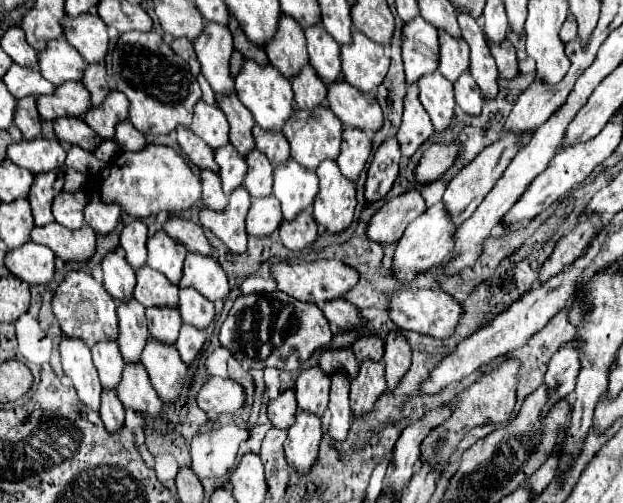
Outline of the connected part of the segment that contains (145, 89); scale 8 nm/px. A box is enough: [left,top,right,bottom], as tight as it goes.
[112,31,202,135]

